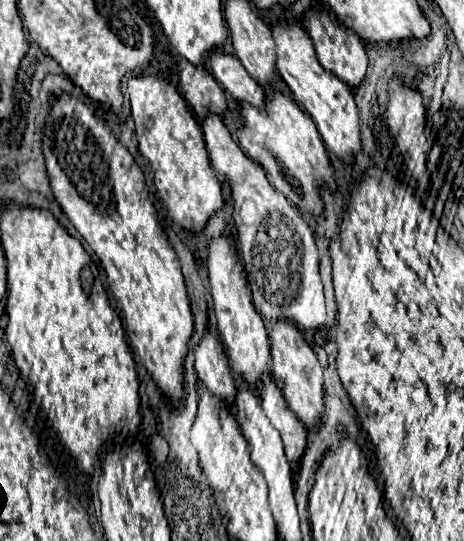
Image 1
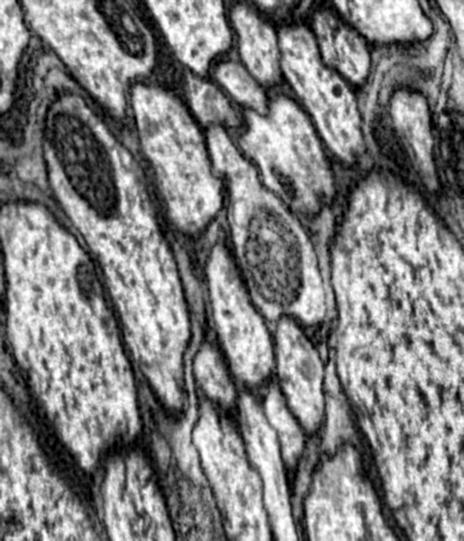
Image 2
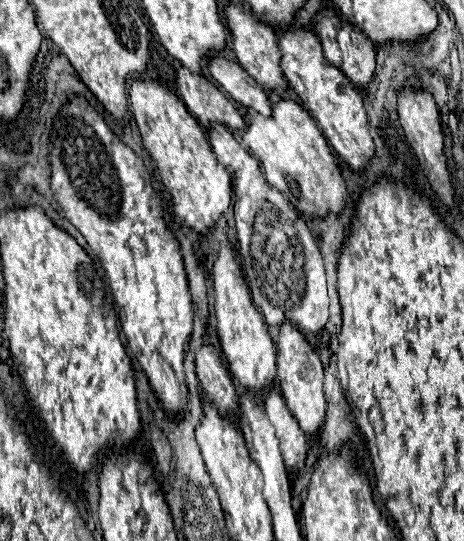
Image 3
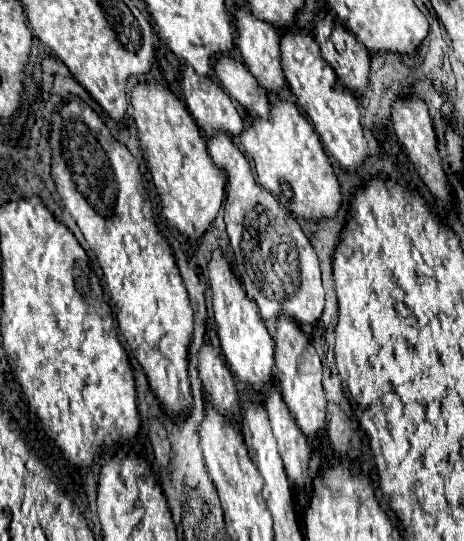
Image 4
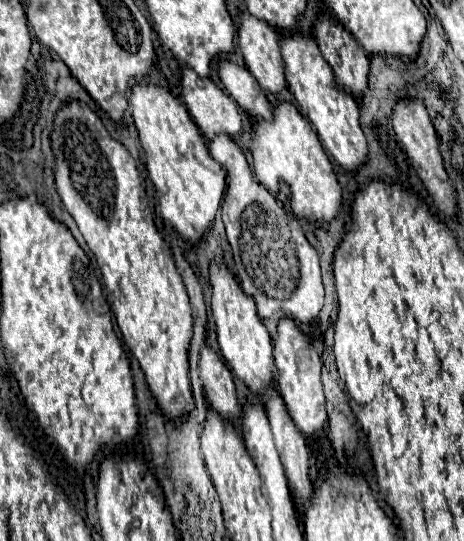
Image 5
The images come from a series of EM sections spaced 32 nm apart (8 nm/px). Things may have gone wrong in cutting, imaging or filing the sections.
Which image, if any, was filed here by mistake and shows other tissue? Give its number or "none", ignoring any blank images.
none

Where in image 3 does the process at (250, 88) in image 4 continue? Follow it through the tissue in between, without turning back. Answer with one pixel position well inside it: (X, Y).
(230, 76)

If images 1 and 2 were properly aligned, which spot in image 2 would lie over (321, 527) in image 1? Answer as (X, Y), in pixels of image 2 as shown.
(317, 533)

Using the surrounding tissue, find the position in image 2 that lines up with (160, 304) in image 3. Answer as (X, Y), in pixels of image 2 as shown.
(157, 311)

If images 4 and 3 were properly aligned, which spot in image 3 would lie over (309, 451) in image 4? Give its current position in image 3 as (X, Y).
(307, 447)

